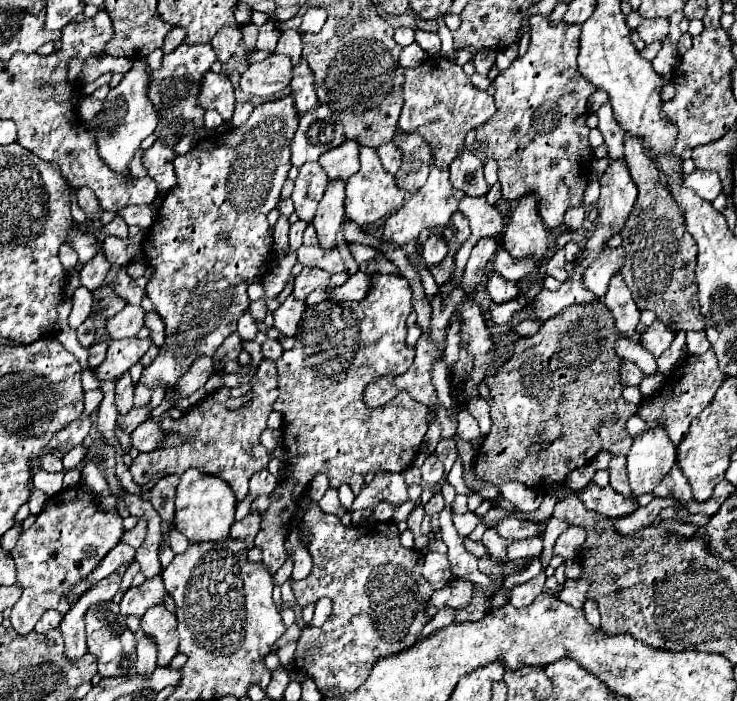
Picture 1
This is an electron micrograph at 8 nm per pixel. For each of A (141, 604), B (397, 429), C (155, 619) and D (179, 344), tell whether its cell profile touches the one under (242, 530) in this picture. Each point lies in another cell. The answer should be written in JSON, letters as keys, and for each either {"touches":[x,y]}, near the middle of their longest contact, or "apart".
{"A":"apart","B":{"touches":[258,529]},"C":"apart","D":"apart"}

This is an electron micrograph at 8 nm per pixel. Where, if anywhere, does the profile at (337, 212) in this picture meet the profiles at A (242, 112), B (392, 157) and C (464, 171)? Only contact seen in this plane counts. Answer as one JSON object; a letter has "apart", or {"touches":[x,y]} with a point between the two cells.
{"A":"apart","B":"apart","C":"apart"}

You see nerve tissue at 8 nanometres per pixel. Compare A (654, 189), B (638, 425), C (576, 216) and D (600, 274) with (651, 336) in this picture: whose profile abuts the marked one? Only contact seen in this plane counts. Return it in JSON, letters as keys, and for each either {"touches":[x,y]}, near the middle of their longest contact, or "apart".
{"A":{"touches":[666,324]},"B":"apart","C":"apart","D":"apart"}

